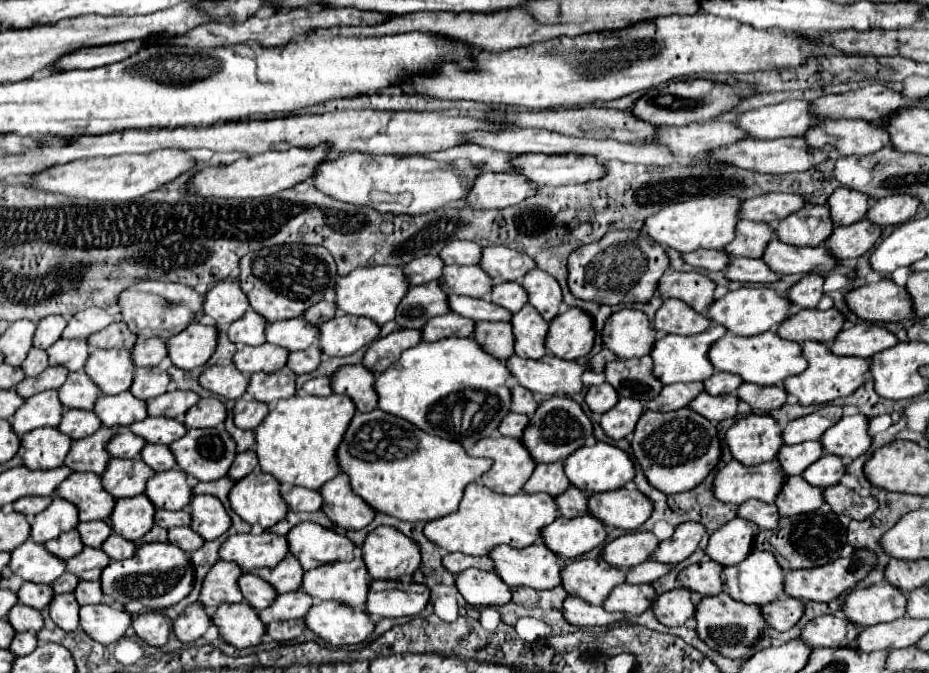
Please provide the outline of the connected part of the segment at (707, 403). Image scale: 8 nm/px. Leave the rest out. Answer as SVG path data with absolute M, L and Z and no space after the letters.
M702 391L694 401L690 401L688 405L692 411L700 413L702 417L706 417L708 421L722 421L728 417L736 415L736 407L738 407L738 397L736 395L718 395L712 397L706 391Z

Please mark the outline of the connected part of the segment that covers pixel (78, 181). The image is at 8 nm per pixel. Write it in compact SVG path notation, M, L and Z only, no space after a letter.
M158 149L156 153L146 155L118 155L118 157L92 157L92 159L80 159L70 161L64 165L52 165L50 169L44 169L40 173L34 173L28 181L32 189L54 193L54 195L66 195L66 197L84 197L90 201L132 201L136 197L142 197L158 185L174 181L178 175L190 171L194 167L194 159L188 155L188 151L180 149Z

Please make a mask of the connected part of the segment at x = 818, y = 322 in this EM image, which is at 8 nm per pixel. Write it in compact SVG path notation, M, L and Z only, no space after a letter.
M802 309L788 319L784 319L776 333L794 343L802 341L818 341L818 343L830 343L842 329L844 315L836 309L818 311L818 309Z

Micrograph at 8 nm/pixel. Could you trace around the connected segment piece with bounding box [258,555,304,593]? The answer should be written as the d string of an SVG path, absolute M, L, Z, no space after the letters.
M284 557L276 567L272 569L260 569L258 577L262 577L266 583L274 587L276 593L290 593L298 589L298 581L302 581L304 569L294 561L294 557Z

